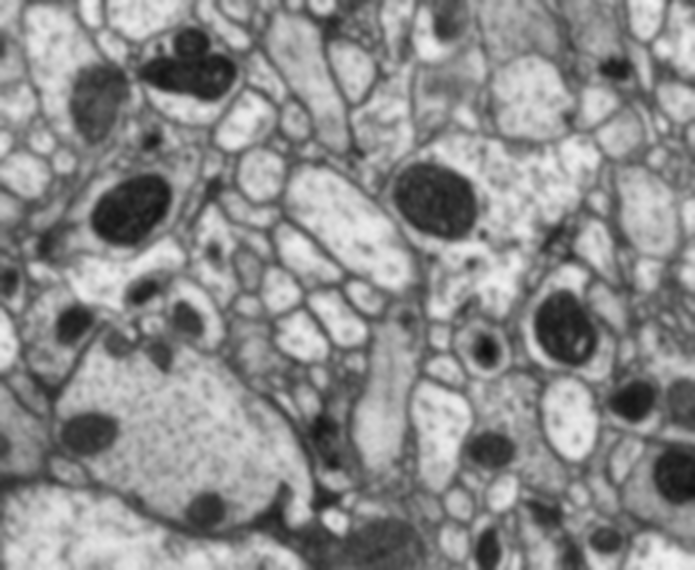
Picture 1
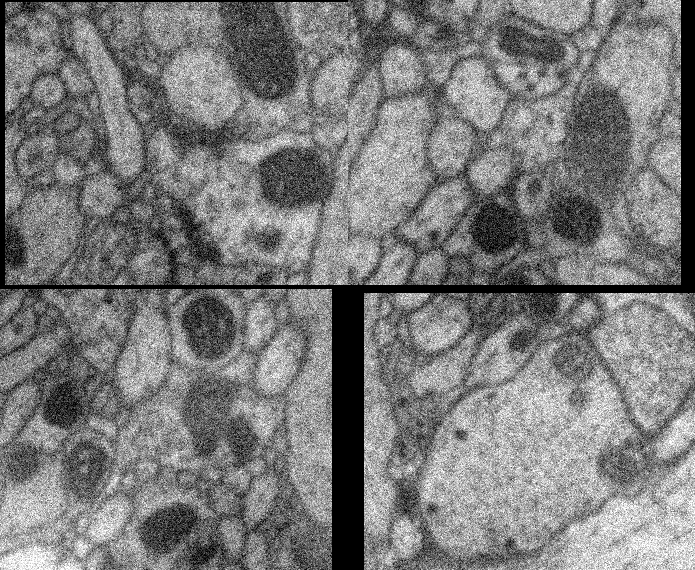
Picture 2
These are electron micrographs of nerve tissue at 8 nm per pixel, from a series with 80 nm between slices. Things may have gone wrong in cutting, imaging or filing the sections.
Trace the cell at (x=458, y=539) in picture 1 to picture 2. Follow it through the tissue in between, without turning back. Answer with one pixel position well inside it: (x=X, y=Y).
(x=256, y=506)

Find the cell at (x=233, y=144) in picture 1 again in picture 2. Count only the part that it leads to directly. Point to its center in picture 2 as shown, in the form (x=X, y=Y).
(x=472, y=90)

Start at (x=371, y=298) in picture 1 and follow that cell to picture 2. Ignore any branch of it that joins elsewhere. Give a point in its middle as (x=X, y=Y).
(x=363, y=252)

